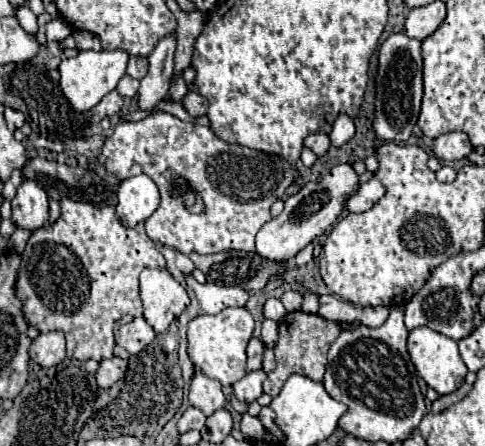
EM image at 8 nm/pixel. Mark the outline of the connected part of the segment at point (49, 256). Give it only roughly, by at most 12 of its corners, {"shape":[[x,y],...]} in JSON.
{"shape":[[70,197],[22,253],[28,325],[108,359],[164,267],[144,223]]}

